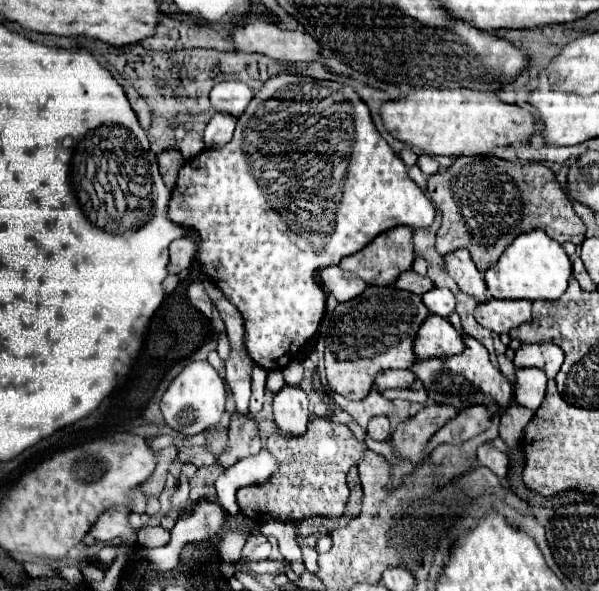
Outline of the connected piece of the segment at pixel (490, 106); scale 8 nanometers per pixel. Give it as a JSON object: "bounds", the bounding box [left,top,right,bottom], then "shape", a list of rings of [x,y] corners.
{"bounds":[380,86,534,156],"shape":[[[432,86],[416,87],[406,98],[384,102],[380,118],[384,128],[396,140],[432,156],[488,154],[498,146],[508,146],[534,134],[534,116],[528,108],[506,104],[494,94],[470,88],[436,90]]]}

